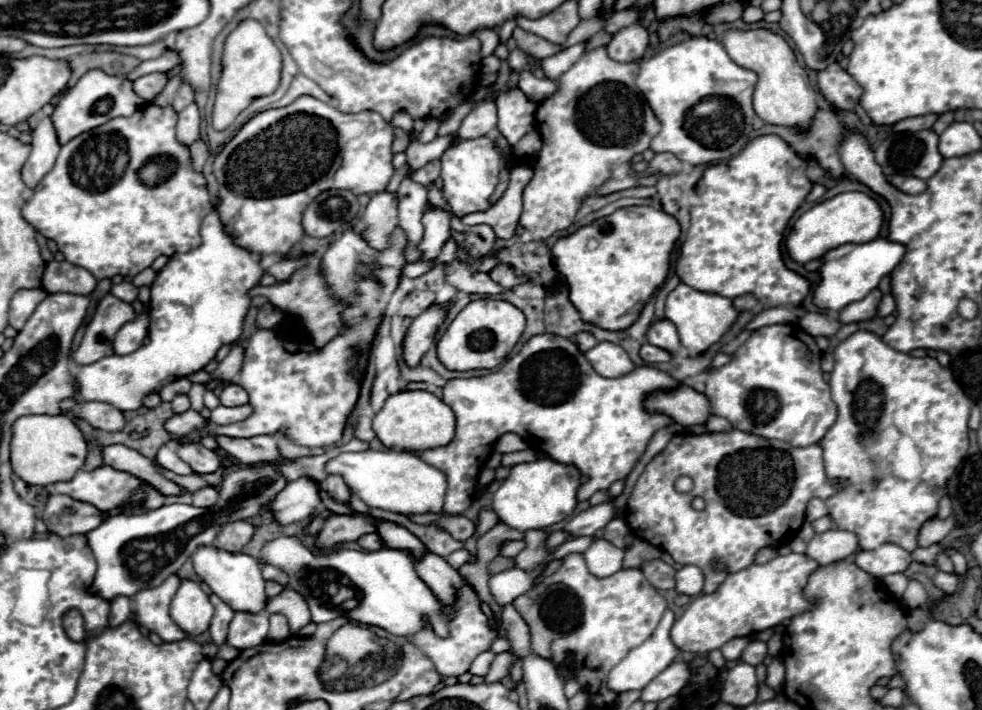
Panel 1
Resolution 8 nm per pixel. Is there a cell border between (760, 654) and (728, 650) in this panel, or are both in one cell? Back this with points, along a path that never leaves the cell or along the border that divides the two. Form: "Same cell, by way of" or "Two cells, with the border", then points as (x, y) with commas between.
Two cells, with the border (740, 660), (742, 657), (742, 652), (744, 652), (744, 650), (748, 647), (748, 644), (750, 644), (752, 638)

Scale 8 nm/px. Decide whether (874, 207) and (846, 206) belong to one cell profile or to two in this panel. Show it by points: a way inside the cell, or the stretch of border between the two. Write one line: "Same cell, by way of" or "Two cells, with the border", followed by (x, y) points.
Same cell, by way of (871, 205)

